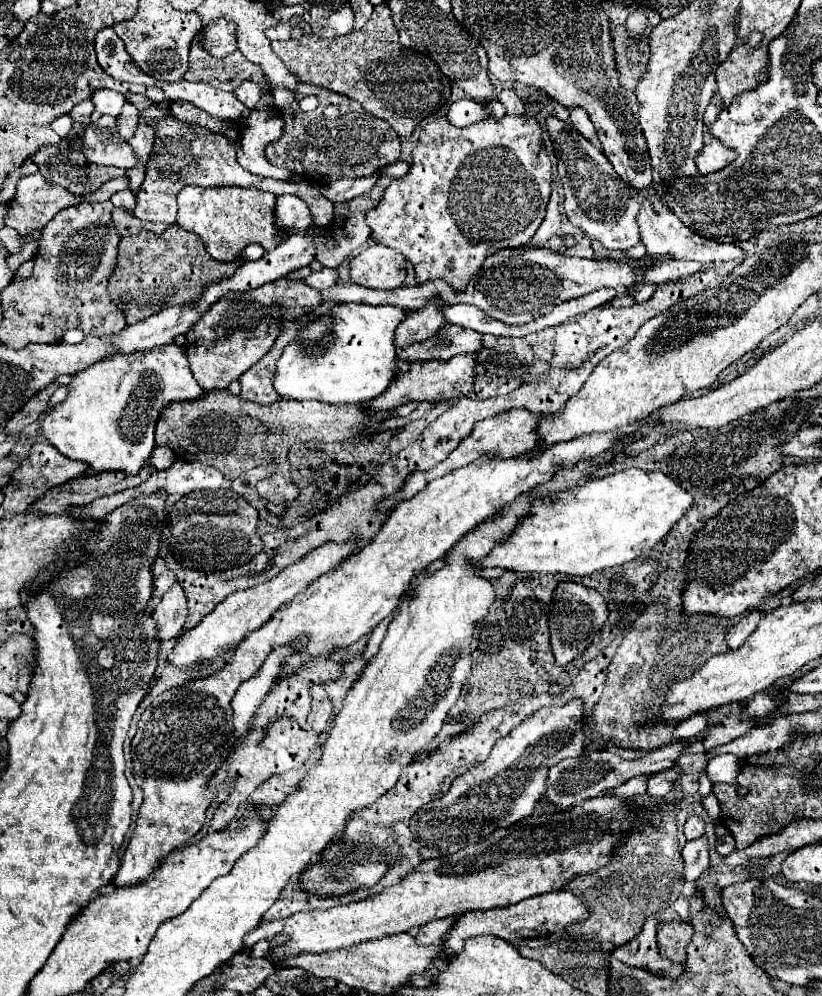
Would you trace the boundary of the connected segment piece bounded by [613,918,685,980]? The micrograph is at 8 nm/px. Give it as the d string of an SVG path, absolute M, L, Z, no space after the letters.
M649 918L641 934L637 934L633 942L627 942L625 946L619 946L617 950L613 950L613 958L625 962L627 966L649 968L653 974L661 974L665 978L677 980L685 974L685 962L671 962L669 958L659 954L655 926L657 926L657 920Z

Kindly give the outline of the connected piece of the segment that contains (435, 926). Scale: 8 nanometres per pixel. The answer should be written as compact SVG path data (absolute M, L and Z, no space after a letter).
M453 914L453 916L445 916L445 918L439 918L439 920L427 922L425 926L419 928L419 932L417 932L417 942L423 942L423 944L439 942L439 940L453 928L453 924L457 922L459 916L461 916L461 914Z

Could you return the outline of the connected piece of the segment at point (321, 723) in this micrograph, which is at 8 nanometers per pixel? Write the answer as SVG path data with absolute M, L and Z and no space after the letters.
M319 684L311 686L311 698L313 698L313 702L311 702L311 712L307 716L307 722L317 734L321 734L321 732L325 732L329 728L327 724L329 724L329 720L333 716L333 710L331 710L333 706L331 706L327 694L323 692L323 688Z

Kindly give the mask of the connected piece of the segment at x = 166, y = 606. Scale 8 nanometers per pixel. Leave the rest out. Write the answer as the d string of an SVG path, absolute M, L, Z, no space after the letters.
M173 584L169 588L169 592L165 592L165 596L161 598L159 606L157 606L157 614L153 616L153 620L157 622L157 636L161 642L167 642L171 638L175 638L185 624L187 618L187 598L185 592L179 584Z

